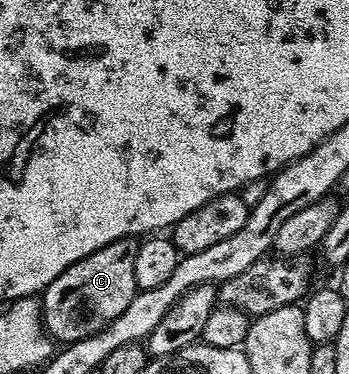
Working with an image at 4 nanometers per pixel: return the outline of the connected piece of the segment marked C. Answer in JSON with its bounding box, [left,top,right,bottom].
[42,237,137,345]

